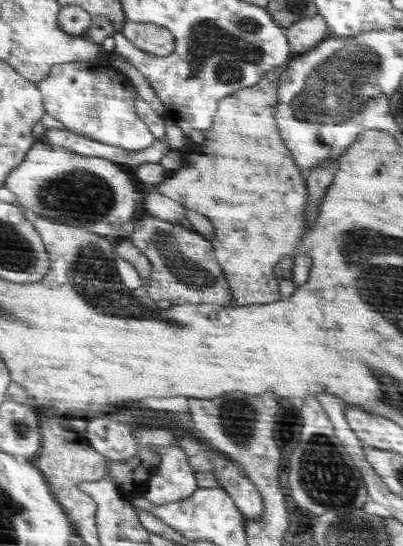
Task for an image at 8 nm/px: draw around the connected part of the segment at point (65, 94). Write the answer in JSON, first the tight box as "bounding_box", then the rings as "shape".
{"bounding_box":[37,57,156,151],"shape":[[[110,57],[106,60],[86,60],[81,63],[71,62],[53,66],[51,73],[37,84],[42,92],[43,103],[46,105],[47,115],[60,121],[66,130],[79,133],[101,141],[106,145],[115,145],[128,151],[140,151],[154,145],[156,137],[152,135],[150,128],[136,116],[134,100],[138,98],[137,91],[124,73],[116,71],[112,66]]]}

